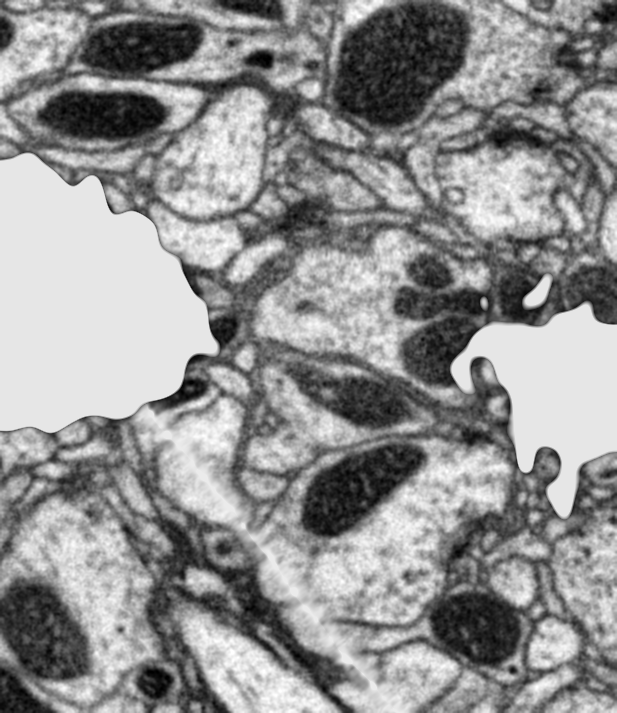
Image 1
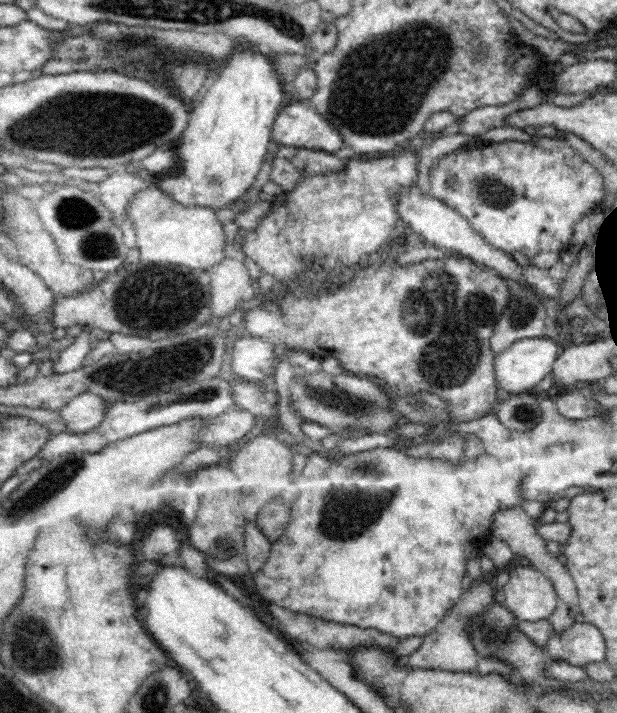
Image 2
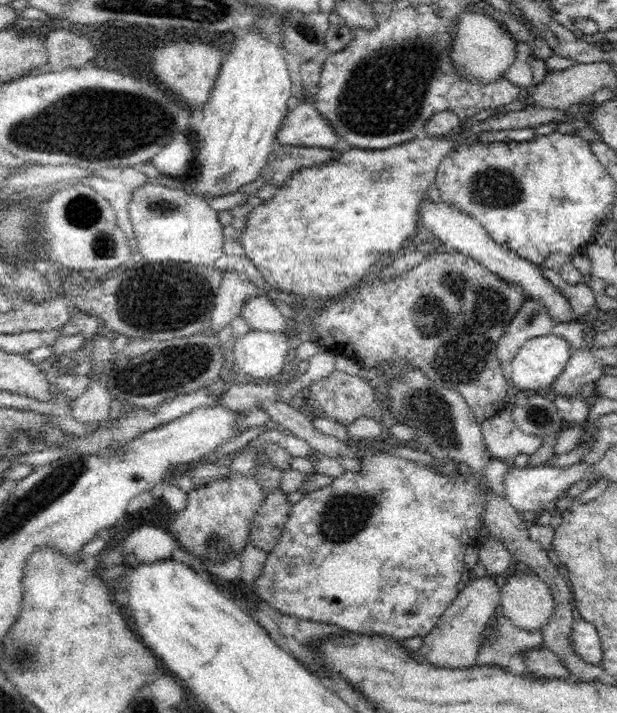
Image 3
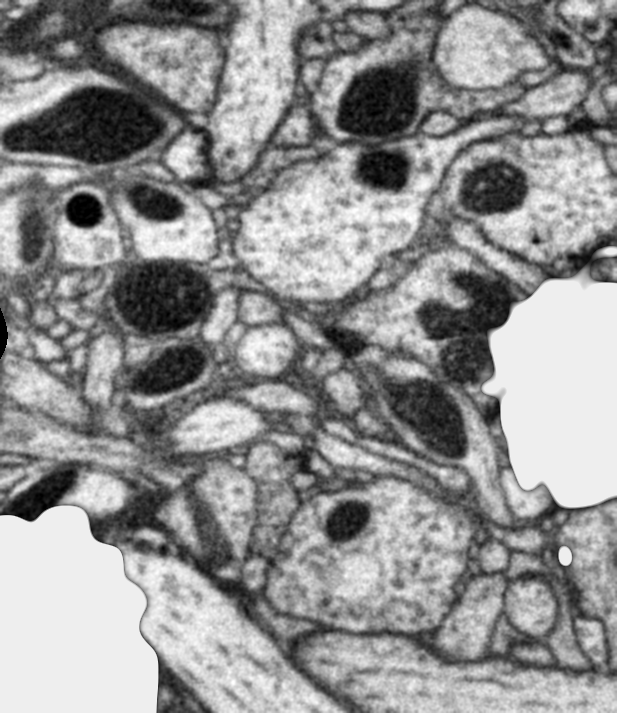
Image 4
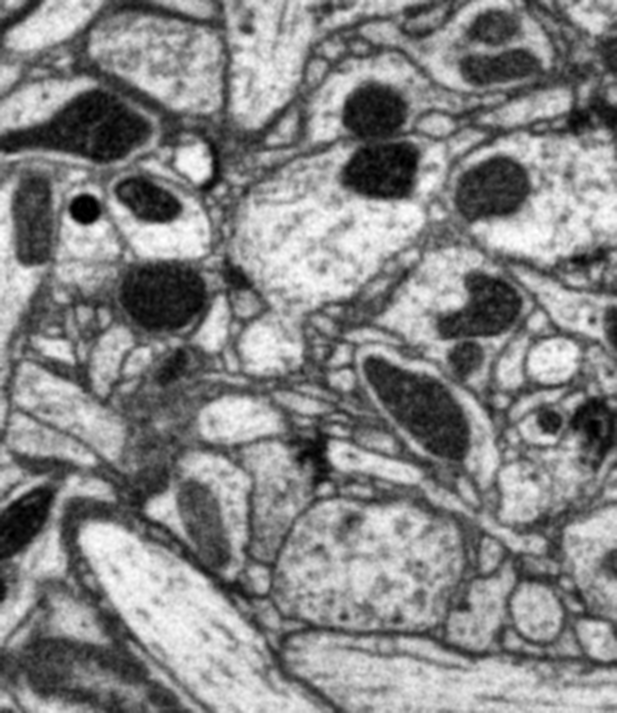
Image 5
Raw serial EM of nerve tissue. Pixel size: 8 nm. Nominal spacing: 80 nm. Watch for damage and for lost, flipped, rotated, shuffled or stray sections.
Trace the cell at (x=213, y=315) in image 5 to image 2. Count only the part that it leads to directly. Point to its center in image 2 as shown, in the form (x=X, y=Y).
(x=231, y=286)

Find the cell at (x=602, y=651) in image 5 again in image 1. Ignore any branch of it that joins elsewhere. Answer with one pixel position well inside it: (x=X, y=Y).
(x=554, y=642)

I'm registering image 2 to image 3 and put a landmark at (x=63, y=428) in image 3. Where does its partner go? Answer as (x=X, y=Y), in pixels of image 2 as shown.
(x=57, y=429)

